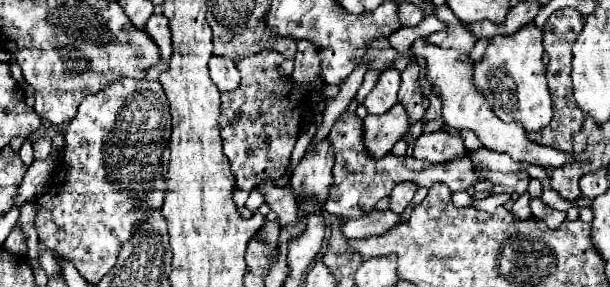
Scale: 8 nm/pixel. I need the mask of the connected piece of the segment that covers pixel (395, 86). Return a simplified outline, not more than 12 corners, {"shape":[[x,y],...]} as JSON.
{"shape":[[385,70],[367,94],[369,114],[385,114],[397,104],[399,70]]}

